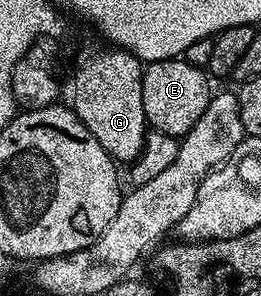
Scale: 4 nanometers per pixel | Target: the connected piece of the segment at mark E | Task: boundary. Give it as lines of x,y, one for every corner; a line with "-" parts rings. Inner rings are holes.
183,57
163,59
157,63
147,64
142,77
142,109
148,118
149,128
177,137
190,133
190,129
194,129
194,124
198,122
198,117
206,113
206,105
214,94
213,88
208,88
208,82
210,79
205,68
190,65

